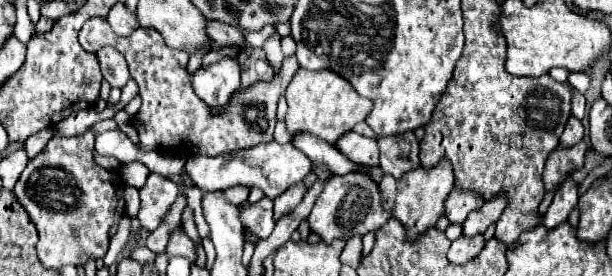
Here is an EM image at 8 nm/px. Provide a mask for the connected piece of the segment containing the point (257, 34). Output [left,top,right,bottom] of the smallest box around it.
[241,25,273,47]

